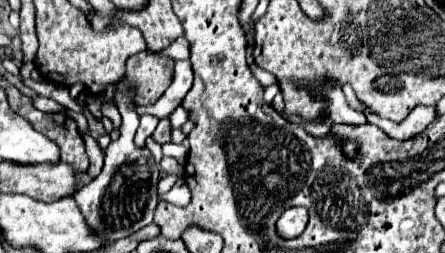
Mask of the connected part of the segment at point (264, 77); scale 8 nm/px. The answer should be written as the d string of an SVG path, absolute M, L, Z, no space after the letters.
M252 63L250 65L250 69L252 69L252 73L256 75L256 79L264 85L264 87L268 87L268 85L272 85L272 83L276 83L276 77L272 75L272 73L268 73L268 71L264 71L264 69L260 69L256 63Z

